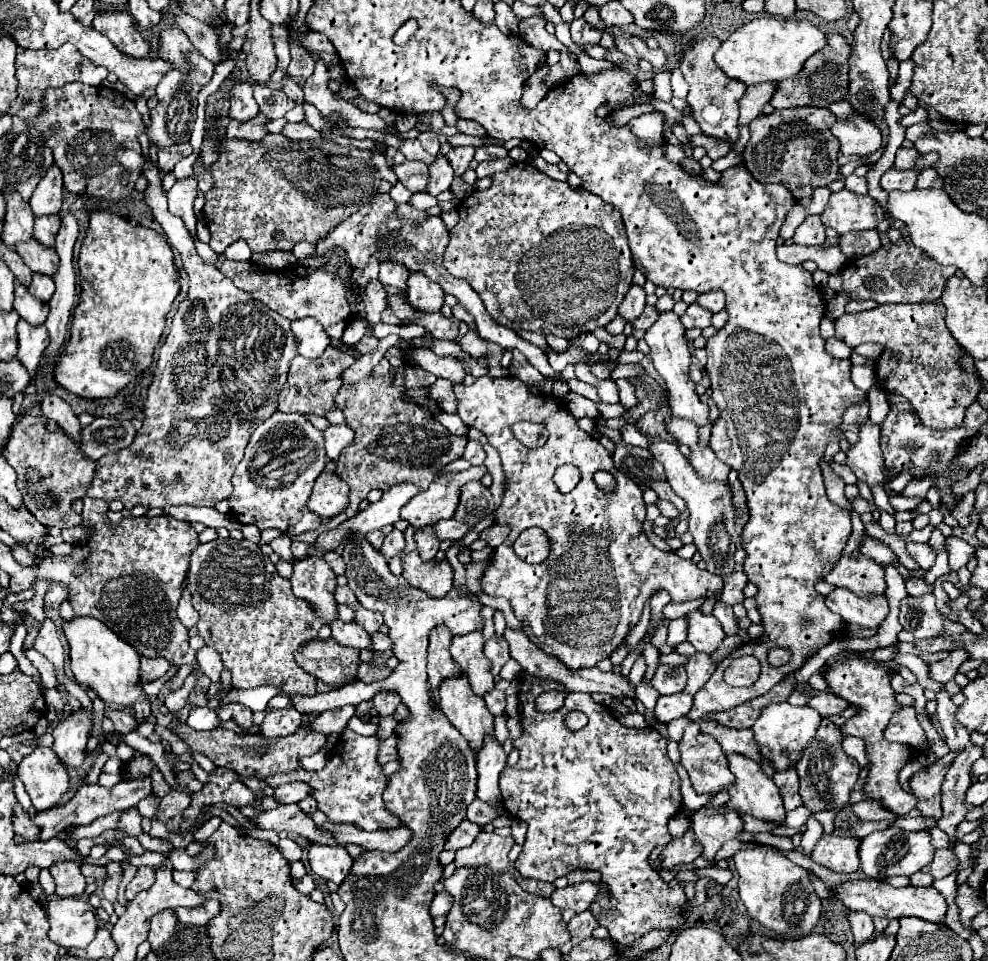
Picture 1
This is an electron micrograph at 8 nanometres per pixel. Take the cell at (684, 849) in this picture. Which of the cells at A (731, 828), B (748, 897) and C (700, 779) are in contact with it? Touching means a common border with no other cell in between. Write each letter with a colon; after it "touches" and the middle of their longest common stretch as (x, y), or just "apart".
A: touches (697, 840)
B: apart
C: apart

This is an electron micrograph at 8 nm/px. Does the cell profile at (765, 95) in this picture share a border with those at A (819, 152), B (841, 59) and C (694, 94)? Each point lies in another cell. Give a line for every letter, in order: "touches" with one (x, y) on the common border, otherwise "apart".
A: touches (755, 118)
B: touches (774, 92)
C: touches (738, 105)

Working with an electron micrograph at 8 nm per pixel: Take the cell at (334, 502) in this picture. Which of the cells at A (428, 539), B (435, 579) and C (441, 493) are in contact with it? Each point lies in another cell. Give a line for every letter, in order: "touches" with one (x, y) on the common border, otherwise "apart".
A: apart
B: apart
C: apart

